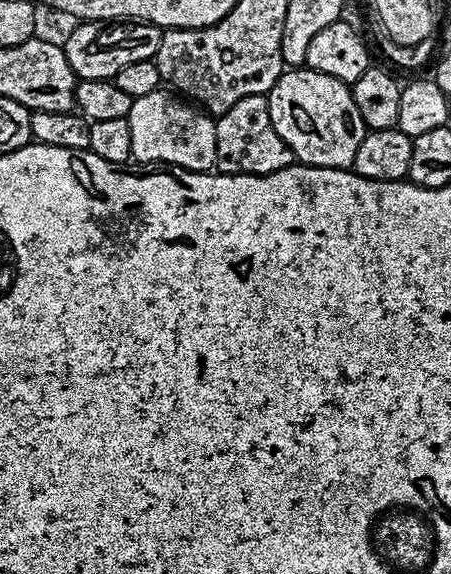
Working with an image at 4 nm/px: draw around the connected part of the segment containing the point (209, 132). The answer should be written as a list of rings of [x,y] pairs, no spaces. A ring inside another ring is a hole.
[[[168,88],[132,100],[127,115],[132,134],[132,160],[141,165],[166,165],[187,171],[210,172],[216,161],[215,119],[196,106],[185,102]]]

